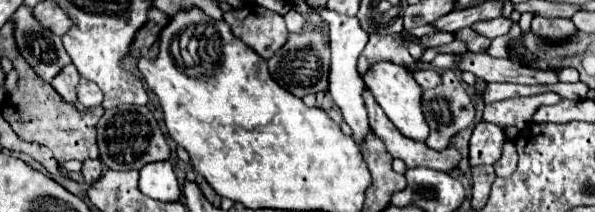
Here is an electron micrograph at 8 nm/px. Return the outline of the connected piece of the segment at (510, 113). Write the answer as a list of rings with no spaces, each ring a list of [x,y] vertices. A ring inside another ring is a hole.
[[[542,93],[534,97],[516,97],[516,99],[506,99],[506,101],[496,101],[492,105],[486,105],[484,109],[484,119],[488,123],[498,125],[500,129],[516,125],[518,129],[524,129],[528,123],[532,123],[532,113],[540,105],[554,105],[562,101],[558,93]]]

